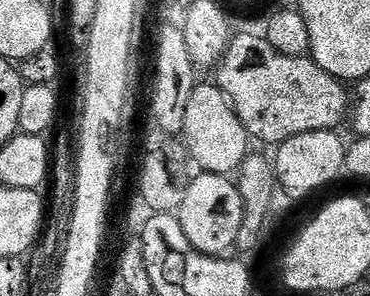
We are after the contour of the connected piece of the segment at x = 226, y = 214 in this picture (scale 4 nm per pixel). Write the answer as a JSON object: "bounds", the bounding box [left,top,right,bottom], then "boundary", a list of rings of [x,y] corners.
{"bounds":[177,172,245,257],"boundary":[[[202,172],[197,176],[185,189],[177,215],[180,218],[180,225],[183,226],[183,232],[193,248],[205,256],[218,257],[222,253],[221,247],[231,248],[236,245],[245,217],[242,195],[239,194],[236,183],[226,176]]]}

